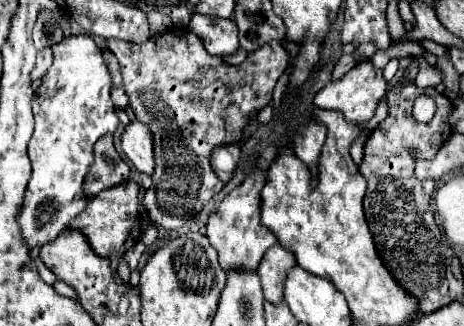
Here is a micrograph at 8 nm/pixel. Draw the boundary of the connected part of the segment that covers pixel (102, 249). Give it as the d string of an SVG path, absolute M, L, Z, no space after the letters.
M124 182L120 186L114 186L114 188L108 188L104 192L100 192L98 196L94 196L86 210L76 216L76 220L72 220L72 224L68 224L68 228L74 228L74 230L80 230L92 250L98 254L98 256L106 256L112 260L112 268L116 270L118 266L118 260L124 256L124 252L128 248L132 248L138 240L140 240L140 212L138 212L138 190L140 186L136 182Z

